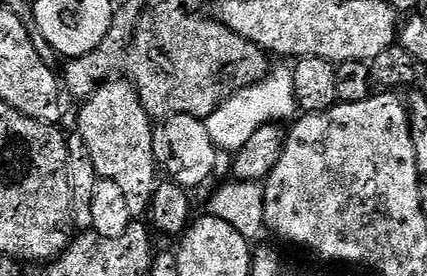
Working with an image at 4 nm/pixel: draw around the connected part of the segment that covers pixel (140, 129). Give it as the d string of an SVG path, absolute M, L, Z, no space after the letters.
M120 78L98 85L83 103L77 132L89 149L98 177L111 180L122 189L133 218L146 215L157 185L152 117L147 115L132 84Z

